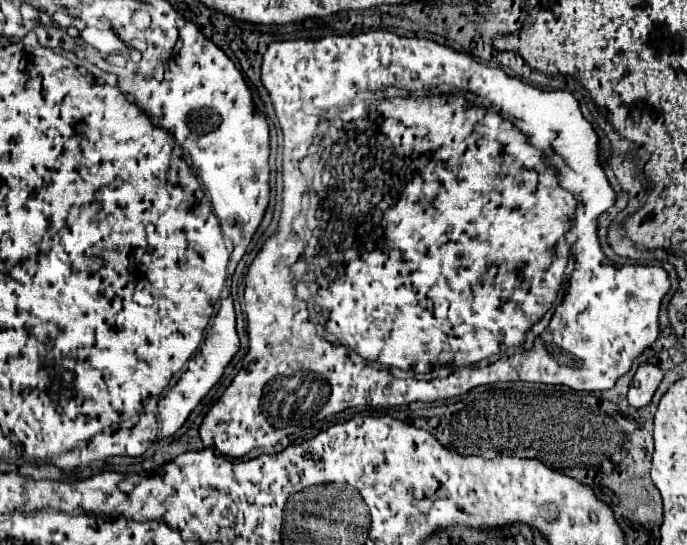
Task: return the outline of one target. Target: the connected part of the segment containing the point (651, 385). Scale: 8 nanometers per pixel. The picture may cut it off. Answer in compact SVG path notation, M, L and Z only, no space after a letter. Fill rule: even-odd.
M641 364L637 368L637 372L633 376L633 382L629 386L629 392L627 392L629 406L645 408L651 402L651 398L653 398L657 386L661 384L661 380L663 380L661 368L651 366L651 364Z

